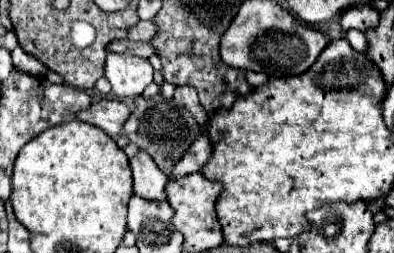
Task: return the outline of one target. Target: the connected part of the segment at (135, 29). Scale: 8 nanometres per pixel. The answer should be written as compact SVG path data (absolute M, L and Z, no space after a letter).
M138 21L136 25L132 25L132 29L128 31L128 39L132 41L150 41L156 33L156 25L152 21Z

